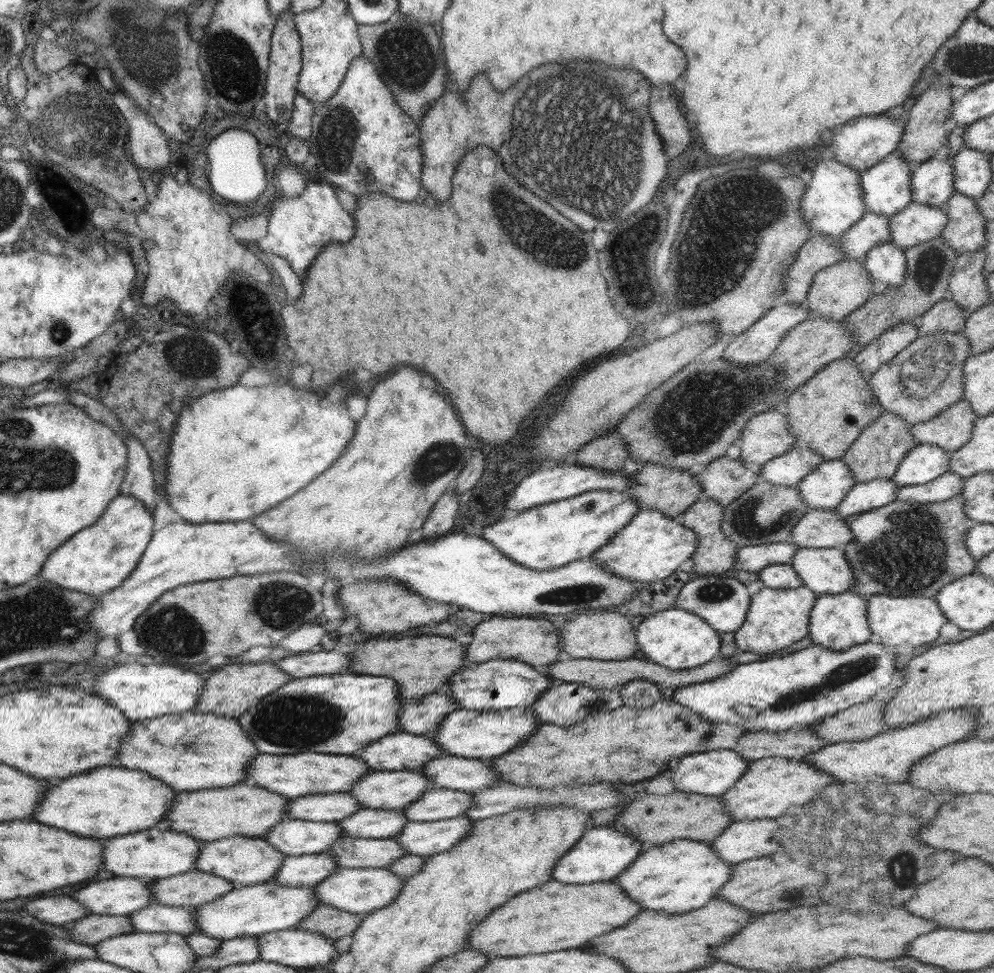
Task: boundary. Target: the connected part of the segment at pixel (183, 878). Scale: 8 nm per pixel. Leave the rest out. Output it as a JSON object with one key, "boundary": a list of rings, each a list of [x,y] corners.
{"boundary":[[[196,870],[167,877],[153,880],[151,885],[154,902],[164,906],[195,908],[237,887],[219,876]]]}

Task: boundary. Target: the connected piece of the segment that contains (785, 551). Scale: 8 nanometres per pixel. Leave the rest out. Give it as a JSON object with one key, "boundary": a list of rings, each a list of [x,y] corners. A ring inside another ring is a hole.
{"boundary":[[[783,542],[738,547],[736,568],[758,574],[770,564],[790,563],[797,549],[794,543]]]}

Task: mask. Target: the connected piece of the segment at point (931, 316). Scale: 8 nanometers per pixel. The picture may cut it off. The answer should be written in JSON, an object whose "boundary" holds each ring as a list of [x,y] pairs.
{"boundary":[[[950,298],[938,301],[916,321],[919,336],[937,332],[962,333],[965,329],[966,314]]]}

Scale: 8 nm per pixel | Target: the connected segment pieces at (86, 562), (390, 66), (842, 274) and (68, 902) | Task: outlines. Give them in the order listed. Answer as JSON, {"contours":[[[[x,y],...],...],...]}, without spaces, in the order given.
{"contours":[[[[119,494],[107,504],[106,510],[92,526],[79,530],[47,556],[39,576],[46,581],[54,582],[58,587],[70,589],[70,591],[102,596],[104,593],[118,588],[122,581],[136,568],[155,531],[153,513],[144,506],[143,501]]],[[[399,9],[386,22],[358,25],[357,29],[363,56],[368,56],[367,59],[375,65],[380,80],[388,87],[400,109],[404,110],[408,117],[412,117],[414,123],[419,124],[420,119],[426,115],[426,110],[430,109],[449,87],[439,29],[431,24],[418,24],[409,16],[406,18]]],[[[843,259],[832,266],[819,270],[814,275],[805,306],[814,316],[828,317],[830,320],[842,322],[872,296],[872,286],[873,278],[863,263],[856,259]]],[[[63,894],[32,900],[22,911],[46,924],[56,925],[69,925],[90,914],[85,906]]]]}

